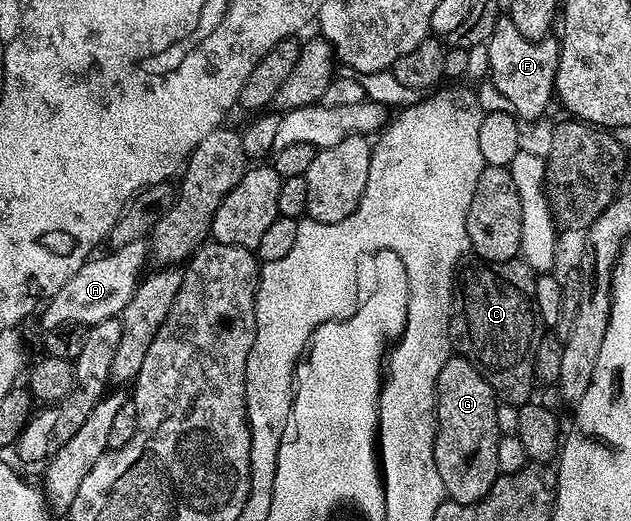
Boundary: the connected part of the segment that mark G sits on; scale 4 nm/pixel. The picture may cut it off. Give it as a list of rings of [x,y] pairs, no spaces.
[[[449,355],[442,366],[436,383],[436,437],[434,438],[434,462],[438,466],[438,478],[442,478],[447,499],[459,504],[477,504],[494,486],[500,468],[500,420],[496,417],[498,397],[486,382],[476,365],[465,356]]]

